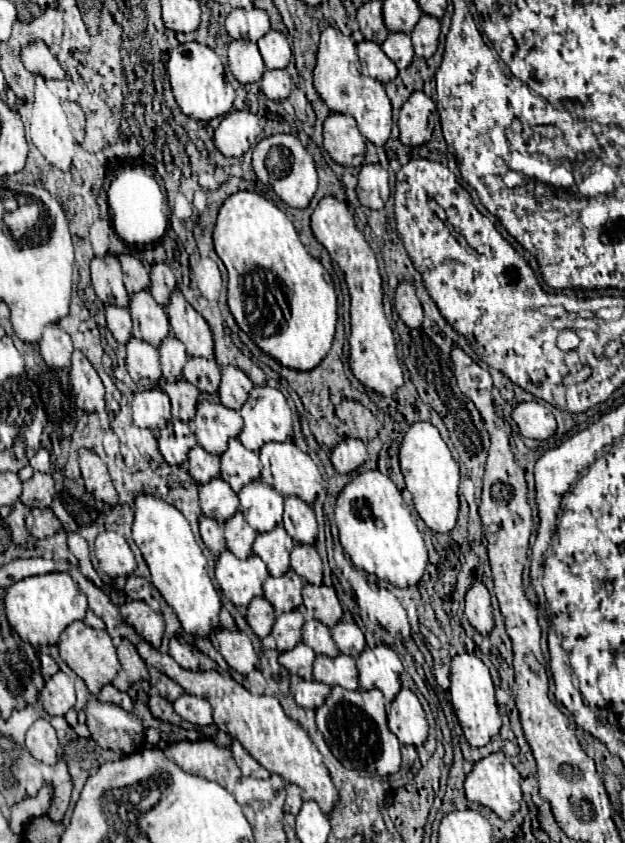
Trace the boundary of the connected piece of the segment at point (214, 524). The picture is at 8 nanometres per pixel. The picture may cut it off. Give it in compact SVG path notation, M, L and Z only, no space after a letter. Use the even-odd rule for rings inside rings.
M200 516L200 536L204 540L204 544L212 550L214 556L218 556L220 552L224 552L226 542L224 542L224 526L208 516Z

